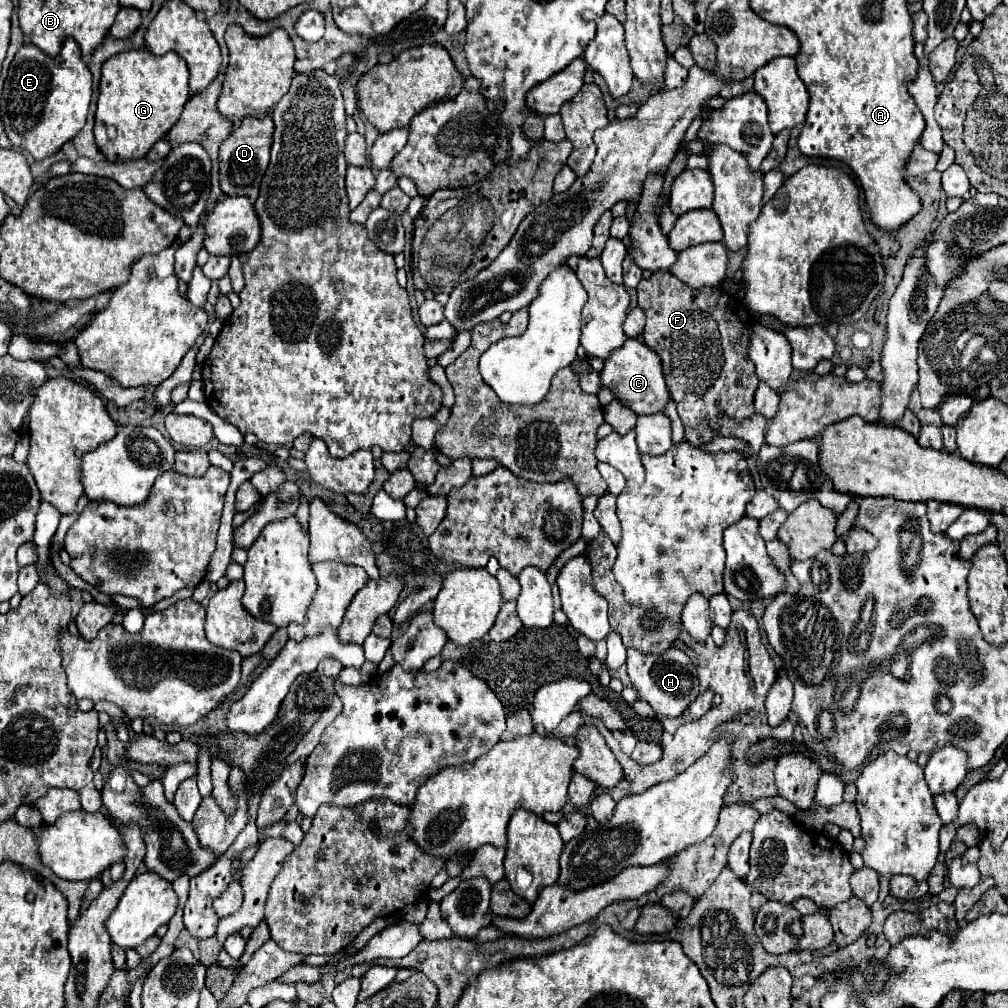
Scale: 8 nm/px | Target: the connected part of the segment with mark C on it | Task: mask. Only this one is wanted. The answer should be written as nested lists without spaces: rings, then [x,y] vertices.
[[[626,338],[624,344],[610,354],[610,358],[604,362],[604,368],[600,370],[600,380],[602,386],[612,390],[616,400],[620,400],[626,408],[630,408],[636,414],[656,414],[664,410],[666,402],[670,400],[662,376],[660,358],[652,348],[648,348],[636,338]]]

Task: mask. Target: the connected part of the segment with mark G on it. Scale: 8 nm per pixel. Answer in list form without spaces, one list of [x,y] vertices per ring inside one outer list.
[[[142,48],[108,58],[102,66],[96,108],[94,136],[98,148],[110,162],[144,158],[148,150],[176,124],[188,98],[188,68],[174,52],[156,56]]]

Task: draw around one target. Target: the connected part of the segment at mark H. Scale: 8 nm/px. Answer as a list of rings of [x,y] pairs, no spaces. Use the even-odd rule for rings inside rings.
[[[634,648],[628,650],[628,676],[632,680],[632,686],[638,690],[638,698],[648,702],[658,718],[666,716],[680,716],[692,700],[696,700],[698,692],[698,678],[696,668],[692,666],[690,658],[682,650],[668,650],[664,654],[648,654],[636,652]]]

